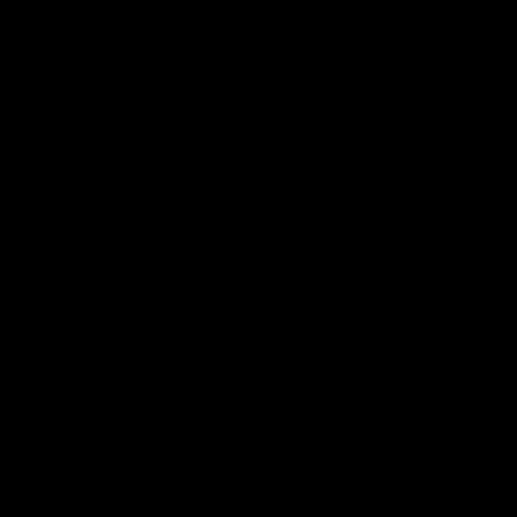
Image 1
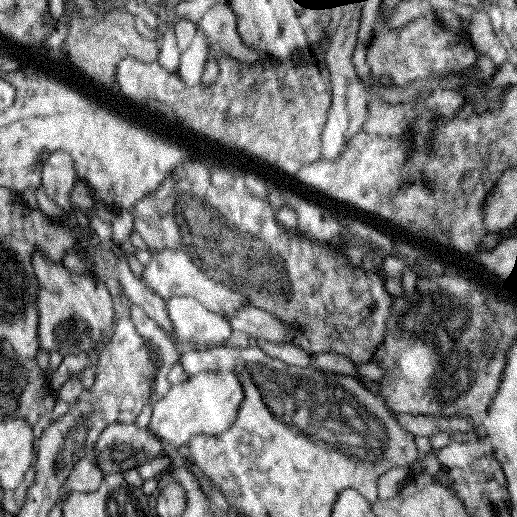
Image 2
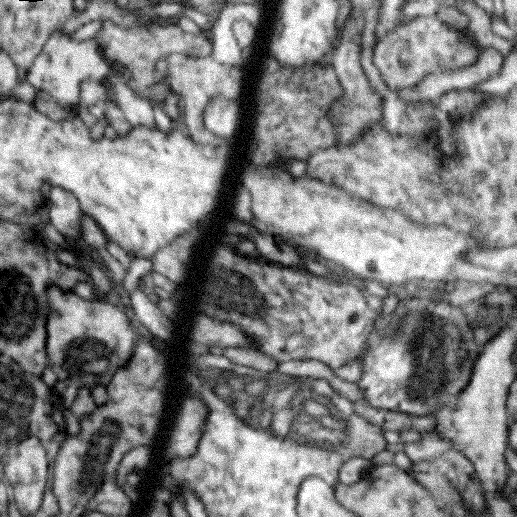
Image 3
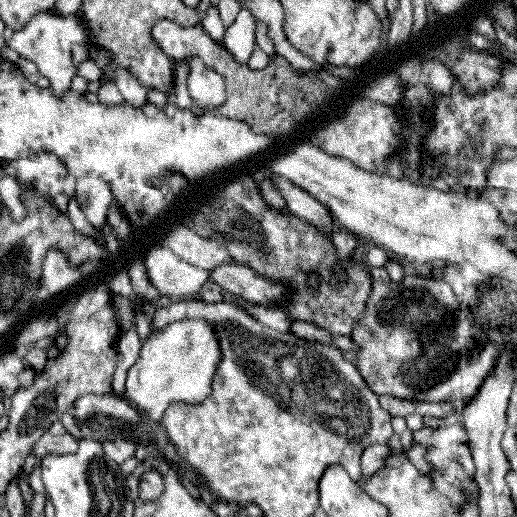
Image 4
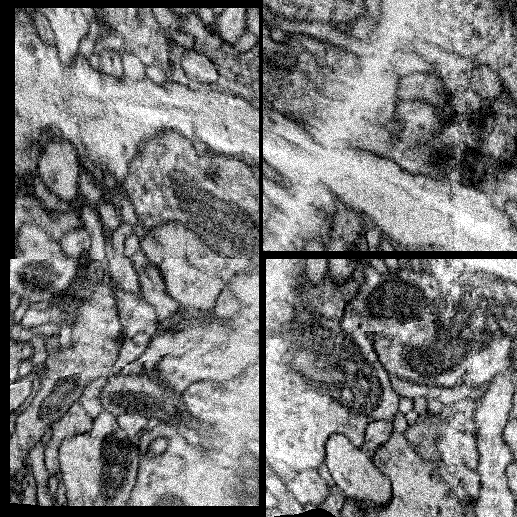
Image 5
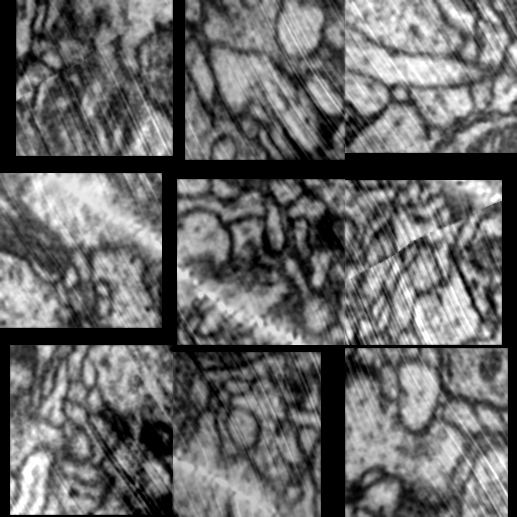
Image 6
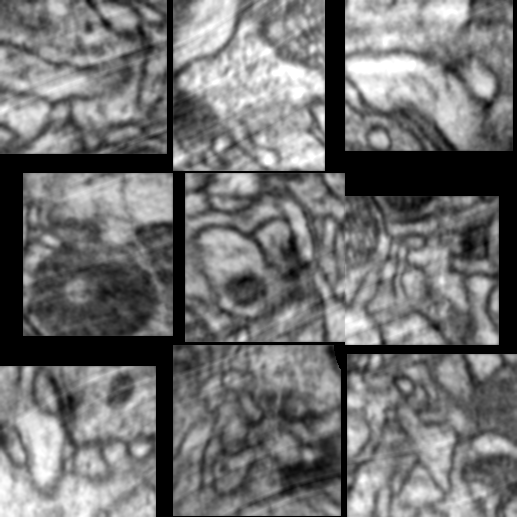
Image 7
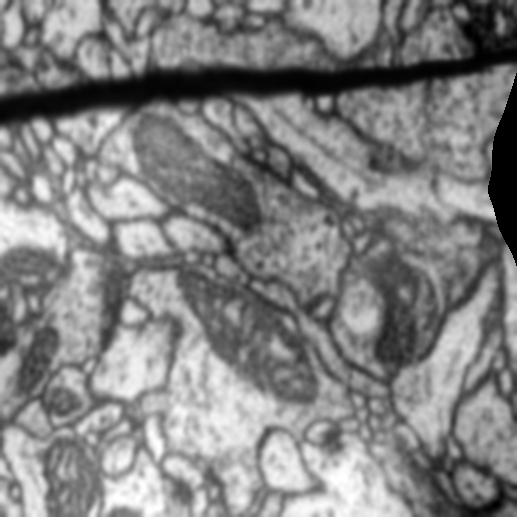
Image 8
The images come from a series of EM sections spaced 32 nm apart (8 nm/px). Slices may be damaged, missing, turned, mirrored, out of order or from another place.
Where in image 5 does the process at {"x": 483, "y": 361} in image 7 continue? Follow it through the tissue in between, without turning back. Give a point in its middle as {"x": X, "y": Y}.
{"x": 138, "y": 318}

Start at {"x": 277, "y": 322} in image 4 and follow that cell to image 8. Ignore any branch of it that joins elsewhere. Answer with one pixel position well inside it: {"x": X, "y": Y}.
{"x": 225, "y": 265}

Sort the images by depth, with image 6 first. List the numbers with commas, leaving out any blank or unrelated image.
6, 7, 5, 4, 2, 3, 8

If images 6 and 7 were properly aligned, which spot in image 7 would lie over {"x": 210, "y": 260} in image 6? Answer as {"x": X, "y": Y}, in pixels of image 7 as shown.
{"x": 250, "y": 277}

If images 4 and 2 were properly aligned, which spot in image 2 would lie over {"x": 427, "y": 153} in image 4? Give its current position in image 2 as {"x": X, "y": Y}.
{"x": 430, "y": 185}

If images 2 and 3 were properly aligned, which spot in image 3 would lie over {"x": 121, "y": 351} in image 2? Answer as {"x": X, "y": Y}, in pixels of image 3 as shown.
{"x": 139, "y": 375}

